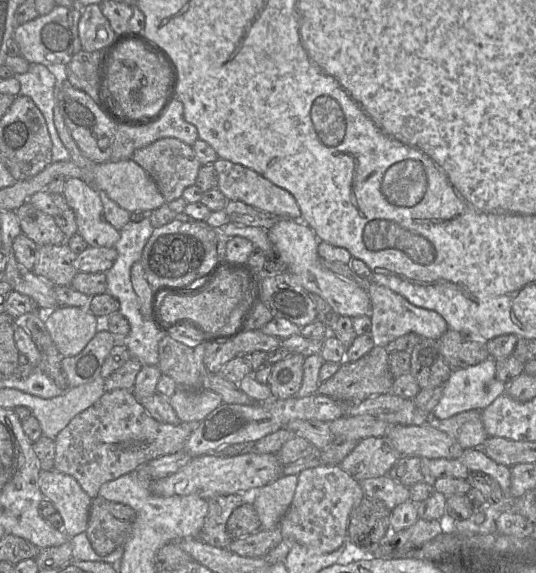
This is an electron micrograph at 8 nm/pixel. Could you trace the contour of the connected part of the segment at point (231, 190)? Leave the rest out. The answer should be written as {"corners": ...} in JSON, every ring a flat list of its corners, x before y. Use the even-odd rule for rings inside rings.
{"corners":[[218,157,213,165,218,173,217,188,228,200,241,201,264,212,292,218,293,220,301,220,300,208,293,195,287,190,274,185,252,169,240,164,235,164]]}

